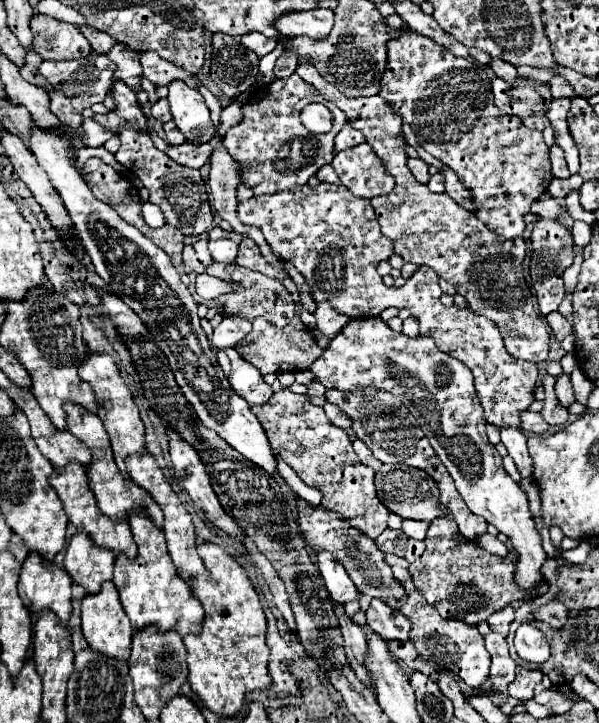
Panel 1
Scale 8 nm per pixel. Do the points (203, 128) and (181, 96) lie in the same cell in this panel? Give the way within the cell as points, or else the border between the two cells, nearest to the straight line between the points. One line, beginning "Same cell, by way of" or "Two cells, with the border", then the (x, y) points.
Same cell, by way of (192, 111)

